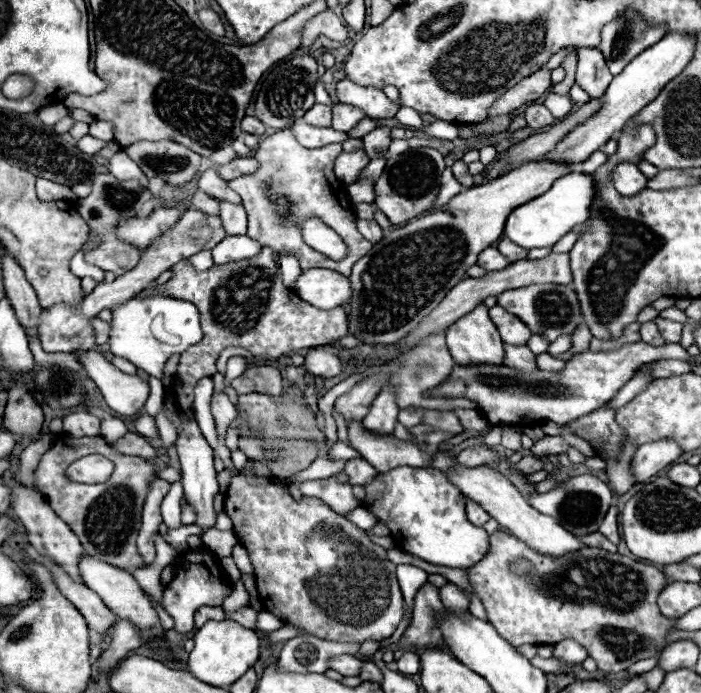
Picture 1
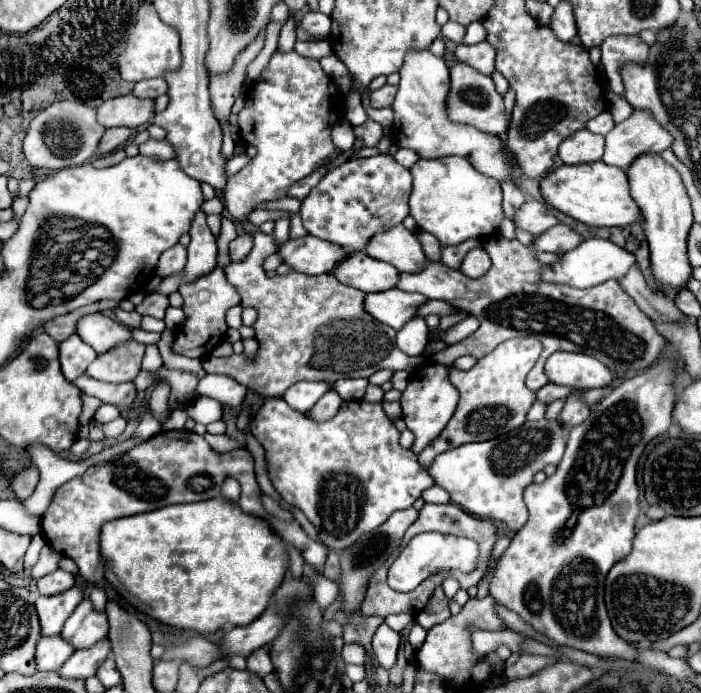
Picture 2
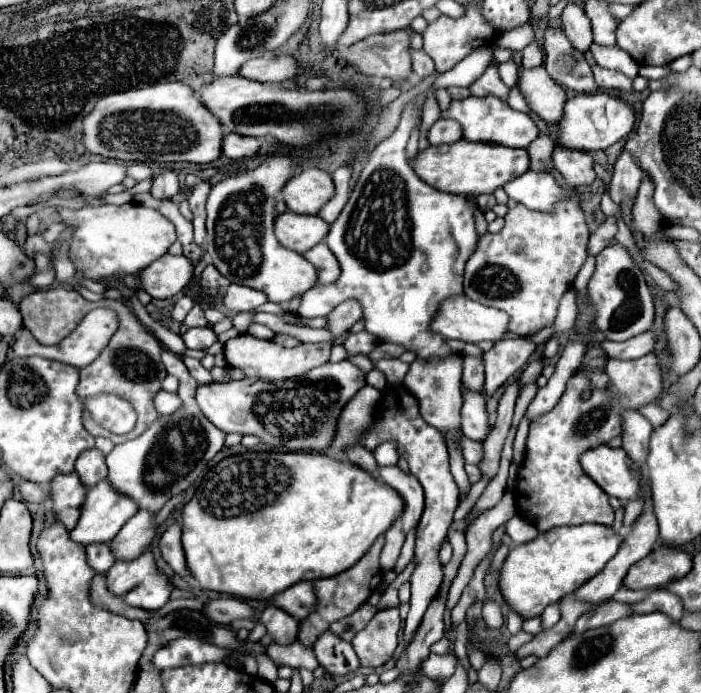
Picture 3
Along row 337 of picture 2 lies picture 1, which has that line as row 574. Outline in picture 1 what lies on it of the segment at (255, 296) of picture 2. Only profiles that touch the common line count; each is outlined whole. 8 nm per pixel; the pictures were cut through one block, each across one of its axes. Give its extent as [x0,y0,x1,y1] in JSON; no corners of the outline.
[224,462,404,642]

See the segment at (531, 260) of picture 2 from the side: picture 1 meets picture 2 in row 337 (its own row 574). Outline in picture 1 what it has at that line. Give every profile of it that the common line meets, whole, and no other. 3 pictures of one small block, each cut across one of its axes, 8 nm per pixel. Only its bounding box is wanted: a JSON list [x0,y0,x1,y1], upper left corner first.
[470,532,676,672]

